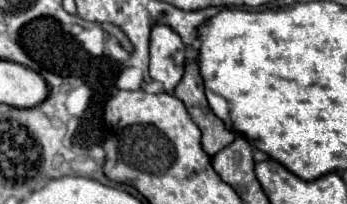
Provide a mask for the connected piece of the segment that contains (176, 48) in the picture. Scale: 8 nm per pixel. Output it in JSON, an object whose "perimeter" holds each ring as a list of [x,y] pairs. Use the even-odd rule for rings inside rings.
{"perimeter":[[[153,26],[151,30],[151,60],[149,60],[149,74],[155,82],[163,84],[163,90],[171,94],[175,86],[181,82],[185,74],[185,46],[181,38],[167,26]]]}

